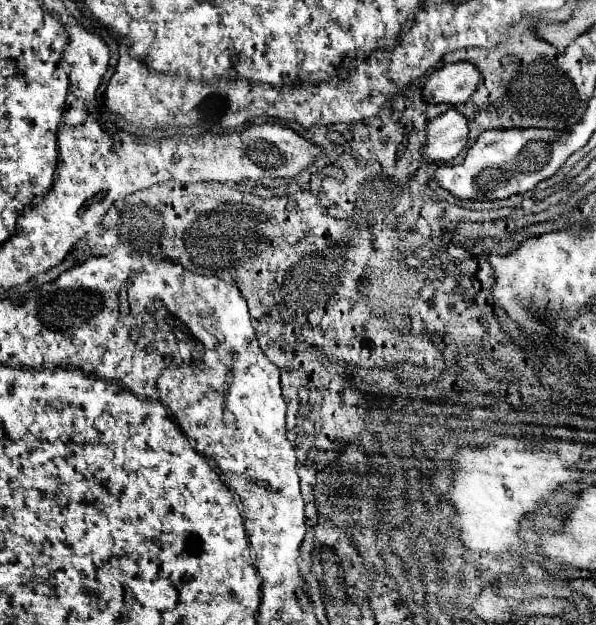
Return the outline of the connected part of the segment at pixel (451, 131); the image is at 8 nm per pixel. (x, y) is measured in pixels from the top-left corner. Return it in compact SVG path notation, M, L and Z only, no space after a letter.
M454 107L428 123L428 141L422 149L426 161L452 161L468 141L468 121Z

